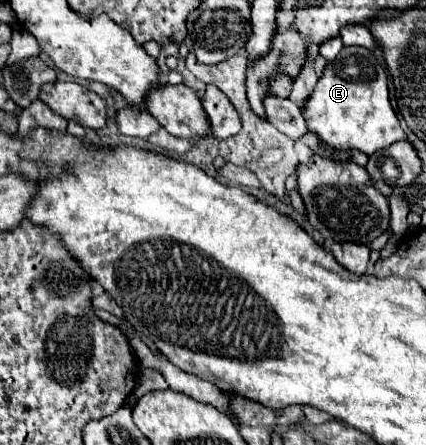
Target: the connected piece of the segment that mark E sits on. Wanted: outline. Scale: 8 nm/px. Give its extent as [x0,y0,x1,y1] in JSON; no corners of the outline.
[304,47,406,155]

